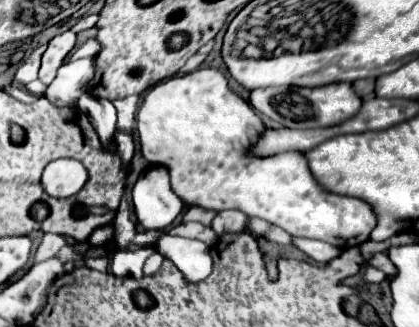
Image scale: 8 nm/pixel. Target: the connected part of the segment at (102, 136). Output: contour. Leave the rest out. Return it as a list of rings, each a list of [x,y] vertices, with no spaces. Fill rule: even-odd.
[[[85,92],[79,97],[77,109],[89,117],[91,125],[99,135],[99,141],[103,143],[103,147],[107,147],[109,141],[115,137],[117,115],[113,103],[107,99],[95,99],[93,95]]]

